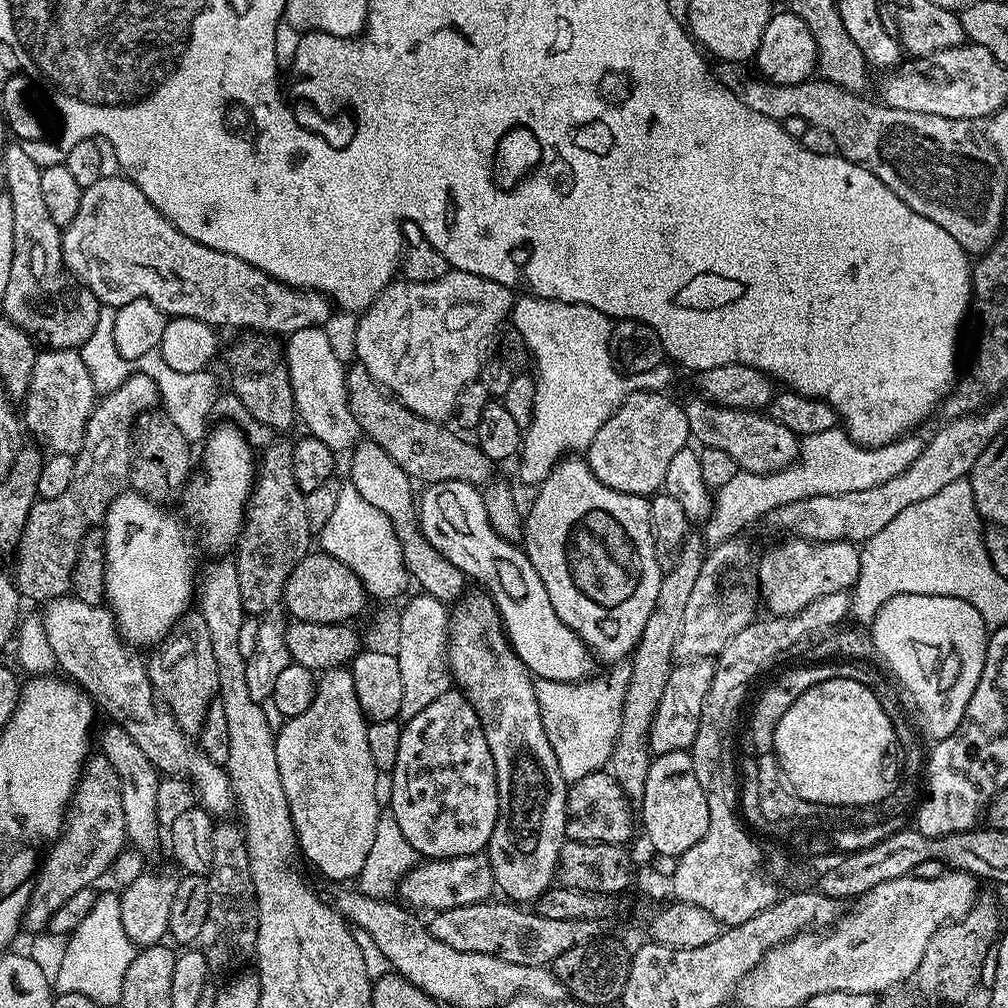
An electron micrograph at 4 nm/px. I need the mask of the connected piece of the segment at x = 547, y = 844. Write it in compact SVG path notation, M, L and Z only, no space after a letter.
M483 590L465 591L458 600L451 605L448 614L448 667L451 671L453 681L458 685L459 691L463 692L472 704L472 708L480 715L480 725L486 734L486 746L490 746L490 758L494 758L494 774L496 775L496 785L498 786L498 822L494 826L494 834L490 834L490 842L486 849L489 864L493 870L495 887L501 892L504 891L509 901L520 906L528 906L540 899L540 895L553 887L558 876L560 866L560 852L566 843L566 833L568 831L568 789L569 781L562 778L562 770L558 770L558 760L554 758L554 750L550 746L550 740L546 738L546 730L542 726L542 714L538 710L538 700L536 698L536 685L534 677L529 672L527 666L516 656L516 651L509 644L504 630L504 624L500 620L500 611L497 610L492 597Z

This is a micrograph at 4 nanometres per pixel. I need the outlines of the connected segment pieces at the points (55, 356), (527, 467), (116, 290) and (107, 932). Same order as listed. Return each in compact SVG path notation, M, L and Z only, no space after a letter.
M50 348L37 351L34 374L30 374L28 393L22 401L22 420L41 440L49 453L75 454L84 441L84 431L93 408L98 403L98 393L90 373L74 348Z
M531 294L523 295L515 297L510 324L519 334L531 363L532 360L536 363L536 393L532 420L522 432L518 461L521 478L536 486L552 472L553 466L565 454L580 454L587 450L590 442L594 442L594 434L602 430L604 423L620 409L626 398L630 398L630 394L664 392L672 380L673 369L667 363L662 363L654 370L625 374L617 368L608 349L613 321L606 314L585 304L567 304L561 300L542 300Z
M123 175L101 177L98 182L94 182L94 186L84 189L82 202L78 202L78 214L74 214L74 222L63 229L60 249L69 273L90 289L101 305L114 309L123 304L147 302L157 313L168 318L189 316L217 329L248 328L244 330L253 330L258 334L277 332L280 338L286 338L298 330L327 325L328 315L334 312L333 305L324 293L292 288L250 266L250 262L234 258L234 254L210 250L210 246L202 246L186 238L142 194L135 180Z
M114 891L97 895L94 910L82 918L82 922L68 936L66 954L62 957L62 966L58 969L58 978L54 981L57 993L73 992L86 994L94 998L101 1006L119 1005L122 994L122 978L135 958L138 948L126 936L122 928L122 910L119 895Z

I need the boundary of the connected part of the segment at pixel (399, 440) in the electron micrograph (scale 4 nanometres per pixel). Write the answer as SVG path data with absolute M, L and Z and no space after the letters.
M356 362L347 369L348 377L348 405L358 422L361 433L367 439L373 440L382 448L411 477L413 481L427 486L457 480L483 486L493 475L493 461L482 454L471 439L463 440L451 427L443 428L443 423L435 420L425 420L414 414L395 399L391 392L377 384L374 377L366 371L364 365Z

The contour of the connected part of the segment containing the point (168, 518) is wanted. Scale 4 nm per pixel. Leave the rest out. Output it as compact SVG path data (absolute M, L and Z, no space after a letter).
M125 490L119 496L114 497L108 507L108 512L104 516L102 531L104 534L104 557L106 558L106 590L104 591L104 599L107 607L110 609L115 620L119 625L120 635L128 642L129 645L139 646L138 644L148 644L147 646L155 646L164 639L164 635L174 627L177 620L189 611L194 604L194 581L198 576L198 563L196 564L196 548L192 545L192 532L188 528L184 528L184 524L172 512L167 512L167 507L148 500L145 496L141 496L138 492Z

